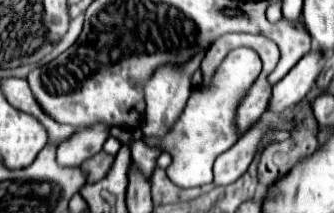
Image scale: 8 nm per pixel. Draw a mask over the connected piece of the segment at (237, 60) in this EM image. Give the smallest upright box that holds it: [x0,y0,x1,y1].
[143,47,261,187]

